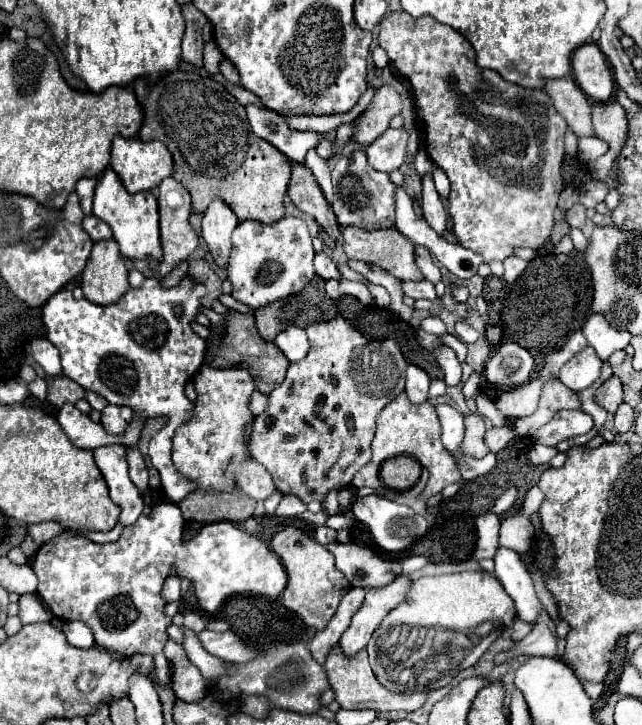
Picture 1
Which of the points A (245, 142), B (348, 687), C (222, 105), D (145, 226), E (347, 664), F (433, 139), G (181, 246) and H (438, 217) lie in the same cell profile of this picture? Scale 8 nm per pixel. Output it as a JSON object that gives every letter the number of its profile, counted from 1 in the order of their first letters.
{"A":1,"B":2,"C":1,"D":3,"E":2,"F":4,"G":5,"H":6}

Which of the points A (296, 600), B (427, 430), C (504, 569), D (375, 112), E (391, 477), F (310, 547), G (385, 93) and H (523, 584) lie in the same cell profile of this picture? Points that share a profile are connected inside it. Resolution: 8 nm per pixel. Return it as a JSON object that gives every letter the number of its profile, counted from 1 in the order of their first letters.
{"A":1,"B":2,"C":3,"D":4,"E":5,"F":1,"G":4,"H":3}

